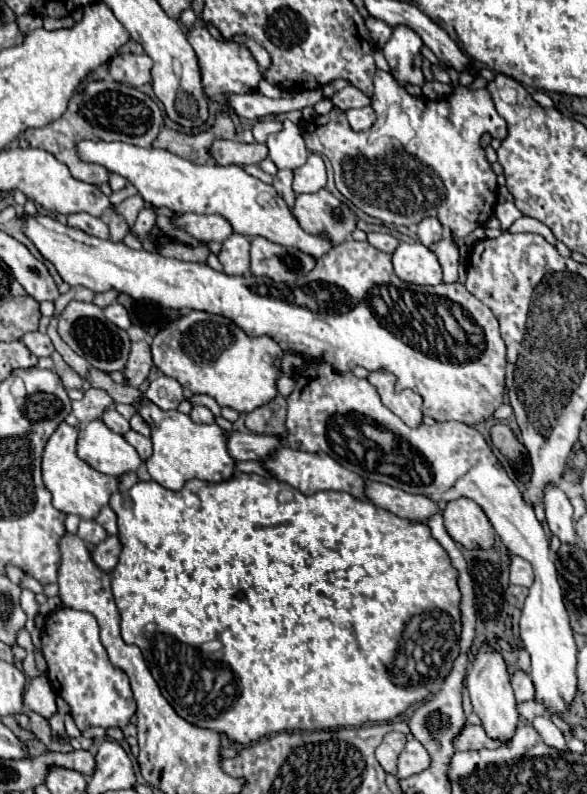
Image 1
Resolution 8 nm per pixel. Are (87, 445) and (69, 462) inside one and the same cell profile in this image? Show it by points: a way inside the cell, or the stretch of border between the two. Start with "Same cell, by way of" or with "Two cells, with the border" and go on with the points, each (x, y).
Two cells, with the border (79, 427), (76, 454), (94, 470), (98, 470), (102, 474), (115, 476), (118, 479)

